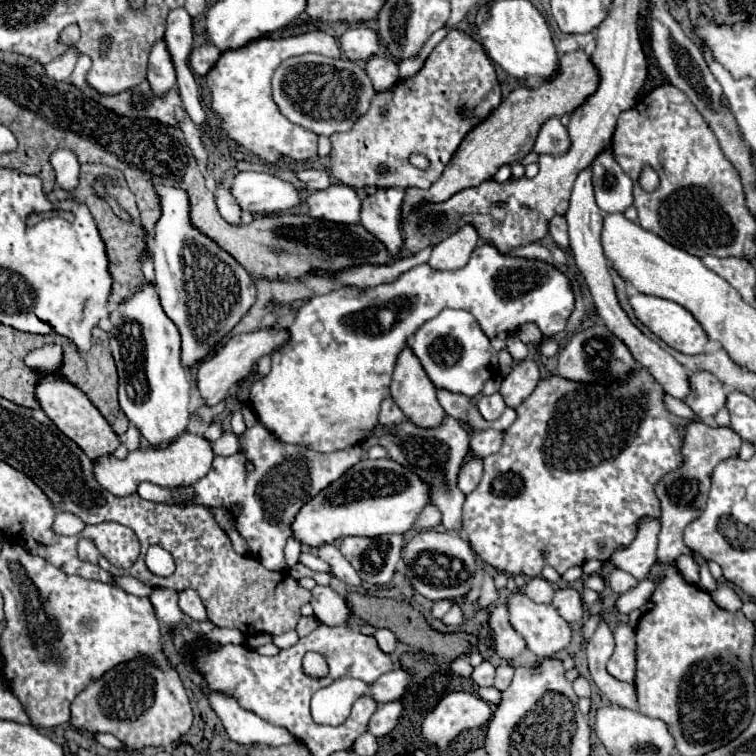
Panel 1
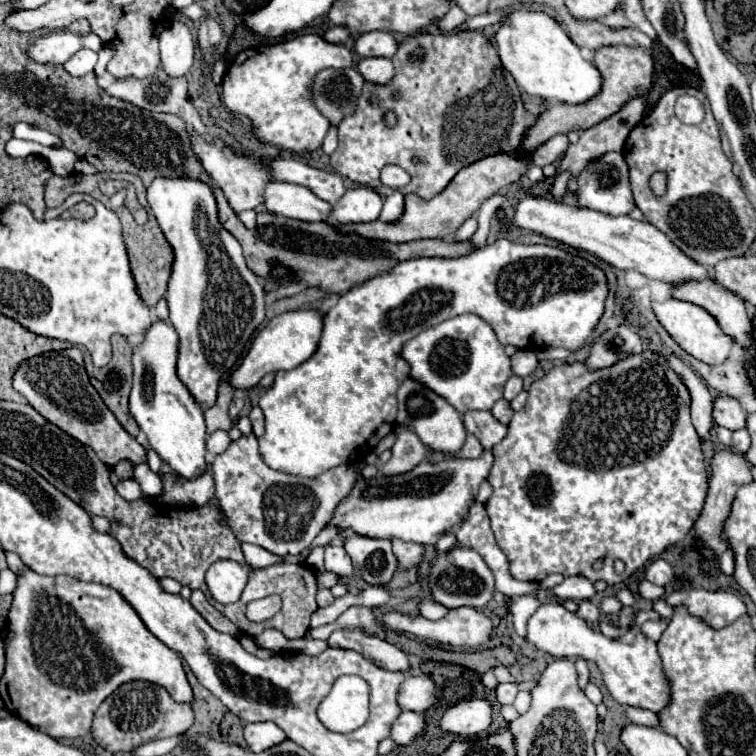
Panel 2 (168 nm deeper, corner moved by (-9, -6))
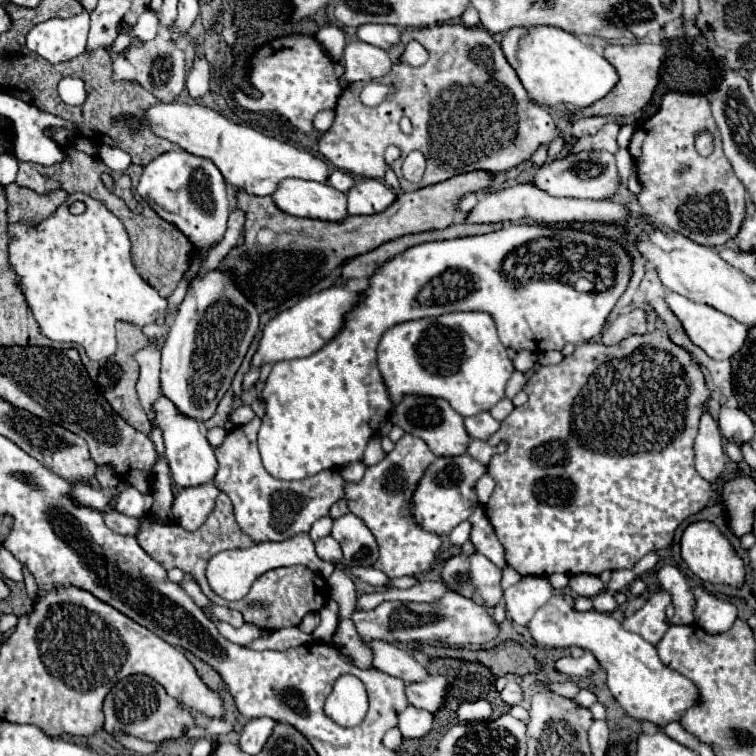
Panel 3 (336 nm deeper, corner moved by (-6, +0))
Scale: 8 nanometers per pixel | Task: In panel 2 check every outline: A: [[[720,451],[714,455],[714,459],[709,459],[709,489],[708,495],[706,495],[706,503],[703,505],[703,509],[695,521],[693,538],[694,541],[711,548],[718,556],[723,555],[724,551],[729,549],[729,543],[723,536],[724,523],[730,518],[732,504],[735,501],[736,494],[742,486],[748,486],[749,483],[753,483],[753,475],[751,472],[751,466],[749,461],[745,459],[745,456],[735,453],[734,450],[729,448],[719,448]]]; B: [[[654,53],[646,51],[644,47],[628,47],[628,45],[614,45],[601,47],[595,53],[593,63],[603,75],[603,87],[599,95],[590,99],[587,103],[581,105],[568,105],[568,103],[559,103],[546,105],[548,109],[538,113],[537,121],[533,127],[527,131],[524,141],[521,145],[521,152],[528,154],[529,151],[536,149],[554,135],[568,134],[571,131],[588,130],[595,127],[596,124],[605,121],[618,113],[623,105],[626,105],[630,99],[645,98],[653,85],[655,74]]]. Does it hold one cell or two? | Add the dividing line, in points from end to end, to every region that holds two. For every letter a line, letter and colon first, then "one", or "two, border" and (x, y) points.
A: one
B: one

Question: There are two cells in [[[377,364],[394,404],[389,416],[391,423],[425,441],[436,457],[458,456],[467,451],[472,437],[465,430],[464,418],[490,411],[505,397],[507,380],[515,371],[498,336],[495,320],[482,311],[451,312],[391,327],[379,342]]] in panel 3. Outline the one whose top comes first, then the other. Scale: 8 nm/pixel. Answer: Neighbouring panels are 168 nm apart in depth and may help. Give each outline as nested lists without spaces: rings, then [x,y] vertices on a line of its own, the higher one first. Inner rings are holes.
[[[482,311],[451,312],[391,327],[379,342],[377,364],[394,405],[405,395],[442,398],[449,401],[451,407],[463,418],[477,415],[481,411],[490,411],[505,397],[507,380],[515,371],[506,347],[498,336],[495,320],[489,313]]]
[[[405,395],[397,405],[394,405],[392,414],[389,417],[393,425],[401,427],[405,433],[410,433],[410,435],[425,441],[429,450],[436,457],[463,455],[469,448],[472,437],[465,430],[464,418],[445,399],[421,395]]]

